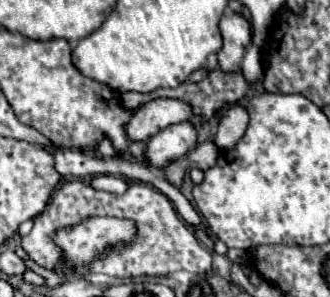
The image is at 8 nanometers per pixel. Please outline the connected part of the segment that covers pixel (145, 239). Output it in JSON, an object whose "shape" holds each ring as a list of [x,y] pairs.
{"shape":[[[63,181],[51,195],[43,213],[33,219],[33,229],[23,237],[23,249],[27,255],[41,267],[53,269],[61,259],[61,249],[51,241],[53,231],[79,223],[91,215],[111,215],[111,217],[127,217],[137,223],[137,239],[131,247],[119,247],[113,253],[107,253],[103,259],[87,265],[89,271],[105,273],[117,279],[133,279],[133,277],[167,277],[175,271],[189,273],[207,273],[211,269],[211,253],[197,241],[193,229],[179,219],[171,201],[147,183],[131,183],[123,195],[105,193],[93,189],[85,181]]]}

